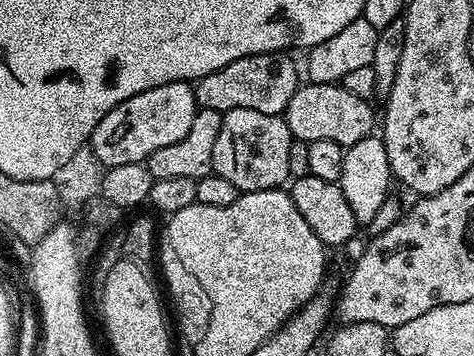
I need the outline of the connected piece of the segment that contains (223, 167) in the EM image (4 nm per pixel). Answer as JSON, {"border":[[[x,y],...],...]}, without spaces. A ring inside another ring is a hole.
{"border":[[[235,108],[222,115],[222,130],[214,142],[215,175],[227,178],[238,191],[257,192],[278,188],[289,179],[290,142],[294,139],[283,115],[262,114],[262,110]]]}

